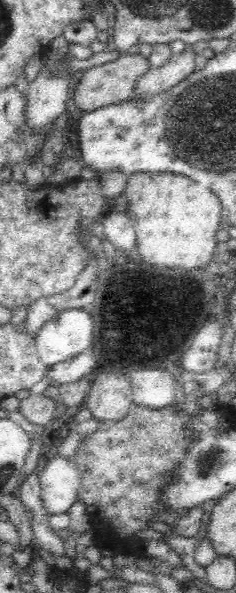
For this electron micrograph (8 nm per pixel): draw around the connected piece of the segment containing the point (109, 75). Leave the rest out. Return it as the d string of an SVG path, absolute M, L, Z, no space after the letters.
M137 50L124 52L116 60L87 68L78 75L75 78L76 87L73 100L85 112L91 112L102 106L109 106L109 104L123 102L131 97L135 82L149 69L149 59L145 58Z

